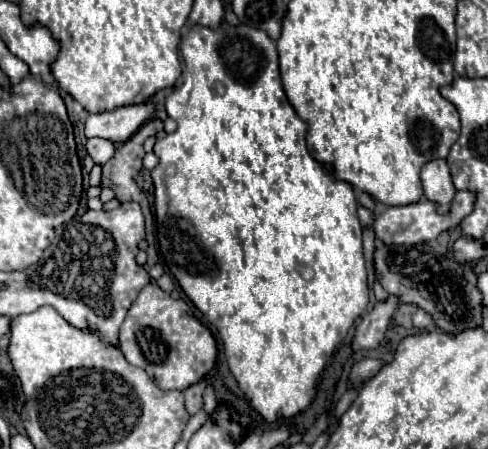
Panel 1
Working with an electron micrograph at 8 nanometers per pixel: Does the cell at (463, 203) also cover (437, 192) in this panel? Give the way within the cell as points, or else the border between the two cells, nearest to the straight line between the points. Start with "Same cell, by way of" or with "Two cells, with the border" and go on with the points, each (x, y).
Two cells, with the border (424, 198), (435, 203), (437, 213), (448, 215), (457, 191)

